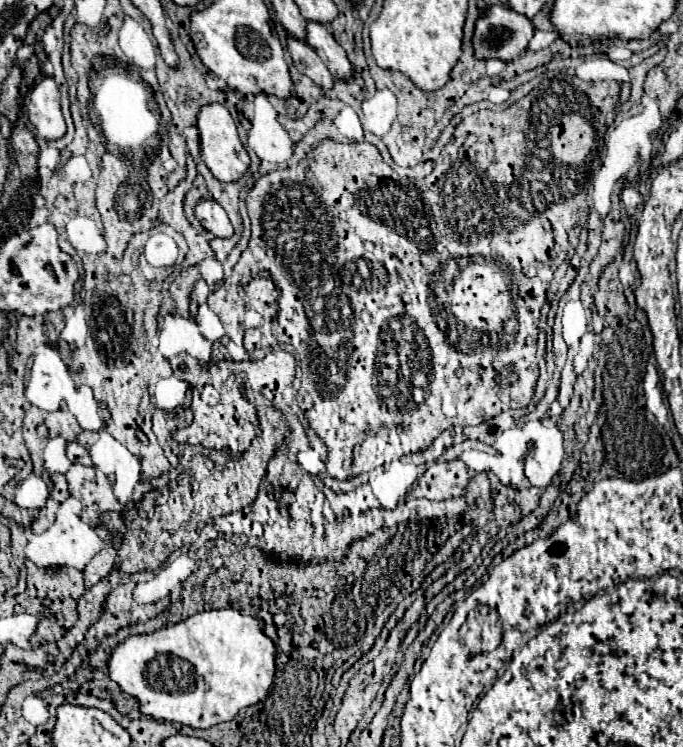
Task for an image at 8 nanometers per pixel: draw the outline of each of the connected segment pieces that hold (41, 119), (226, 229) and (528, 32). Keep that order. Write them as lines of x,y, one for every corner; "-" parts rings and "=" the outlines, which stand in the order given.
45,76
29,94
27,114
35,126
35,134
43,140
59,140
67,126
59,106
59,88
53,78
=
201,200
195,208
197,220
203,224
205,230
215,234
217,238
231,238
233,226
225,214
225,210
215,200
=
493,6
477,20
473,46
477,58
513,60
527,50
533,38
533,24
525,14
507,6

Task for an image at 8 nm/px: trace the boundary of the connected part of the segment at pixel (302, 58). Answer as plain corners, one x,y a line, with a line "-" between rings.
289,38
289,52
293,58
295,68
305,74
307,78
311,78
317,86
321,86
323,90
333,88
333,76
331,72
325,68
323,60
317,56
317,52
313,52
313,48
309,48
305,42
299,42
295,38

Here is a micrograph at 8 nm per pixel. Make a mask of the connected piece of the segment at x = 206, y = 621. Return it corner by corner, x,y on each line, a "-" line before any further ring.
223,608
195,614
179,624
155,630
153,634
129,636
113,650
109,676
123,692
139,700
143,714
157,720
187,724
191,728
211,728
233,720
241,708
265,700
275,676
275,656
273,640
261,630
255,618
243,616
235,608

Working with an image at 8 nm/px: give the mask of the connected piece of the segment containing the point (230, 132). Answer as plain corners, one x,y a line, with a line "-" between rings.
209,104
209,106
201,108
201,112
197,116
197,128
201,134
201,156
207,164
207,168
211,170
211,174
221,182
239,180
249,170
251,160
249,160
249,154
239,140
237,126
235,126
229,110
221,104

